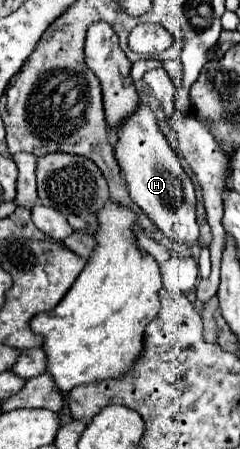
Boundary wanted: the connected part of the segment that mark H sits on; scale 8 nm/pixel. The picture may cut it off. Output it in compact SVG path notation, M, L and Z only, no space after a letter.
M141 101L139 109L135 109L135 113L123 121L123 125L115 127L115 137L115 157L127 181L131 199L169 239L183 245L195 245L199 237L199 225L195 221L195 185L185 173L179 155L171 147L169 139L159 129L151 105L147 101Z

